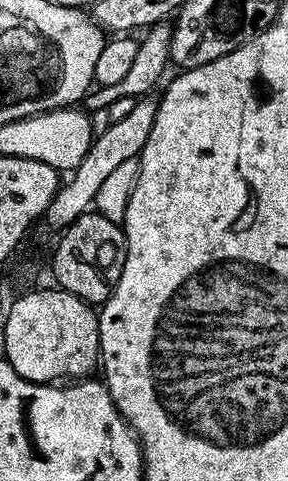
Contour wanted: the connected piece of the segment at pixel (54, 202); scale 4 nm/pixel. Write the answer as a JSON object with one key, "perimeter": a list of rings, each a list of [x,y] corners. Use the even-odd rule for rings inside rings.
{"perimeter":[[[153,96],[138,97],[135,108],[123,120],[115,120],[106,125],[106,130],[96,135],[83,160],[64,179],[63,185],[57,190],[57,195],[51,200],[51,204],[45,210],[43,222],[46,222],[56,232],[63,232],[79,216],[90,213],[95,196],[103,180],[107,180],[114,168],[119,168],[123,160],[131,160],[140,155],[141,149],[147,144],[151,136],[151,128],[155,124],[155,112],[157,111],[158,99]]]}

